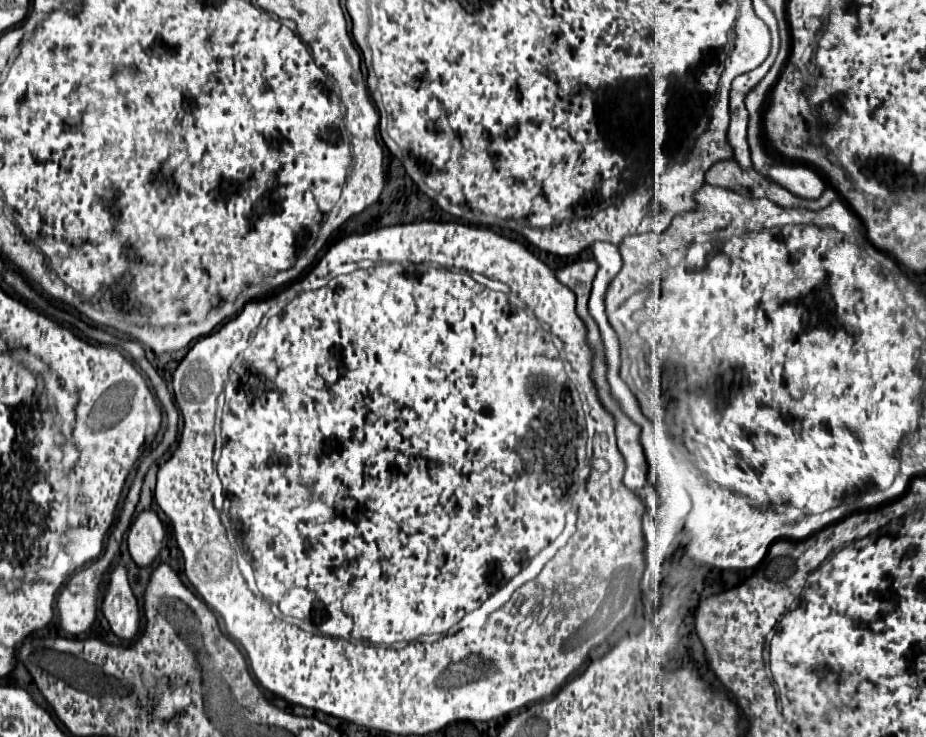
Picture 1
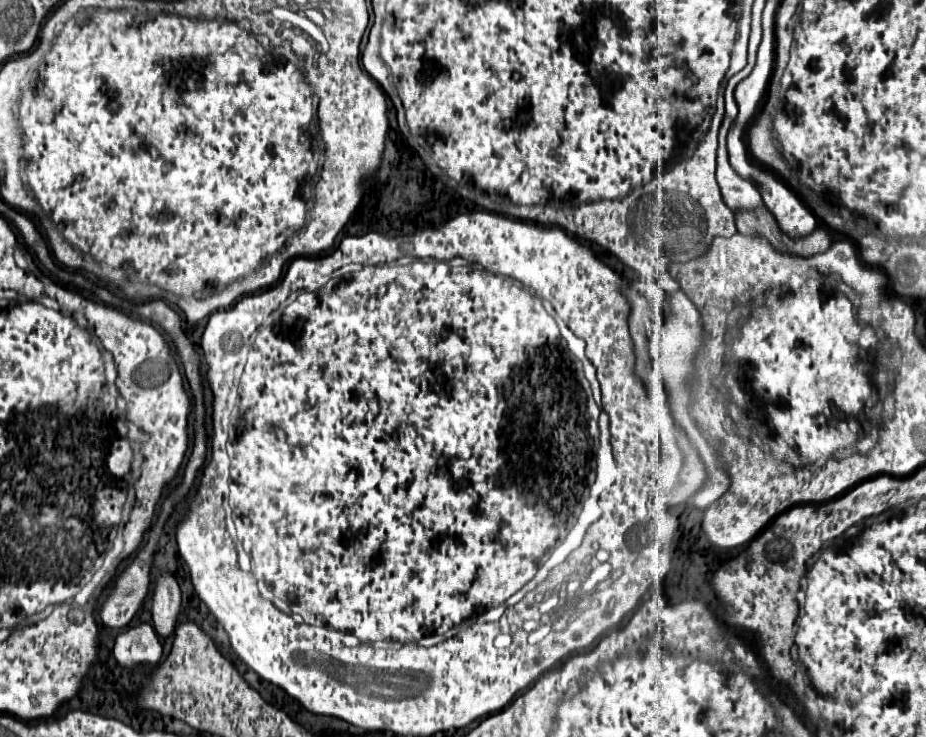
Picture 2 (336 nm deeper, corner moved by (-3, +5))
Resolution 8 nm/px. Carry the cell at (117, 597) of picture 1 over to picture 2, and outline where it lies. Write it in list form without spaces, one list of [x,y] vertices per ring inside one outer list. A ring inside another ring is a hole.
[[[143,623],[117,637],[113,655],[119,665],[127,669],[137,669],[141,665],[159,665],[163,647],[159,643],[155,629]]]

